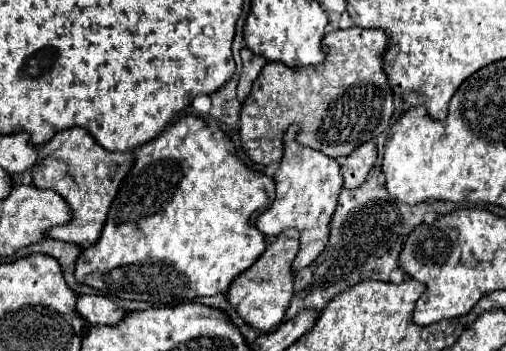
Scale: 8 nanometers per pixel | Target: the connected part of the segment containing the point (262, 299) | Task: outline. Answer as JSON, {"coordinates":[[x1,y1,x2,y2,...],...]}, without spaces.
{"coordinates":[[296,229,282,231,272,239,272,243,268,243,262,257,258,257,258,261,250,269,246,269,236,281,232,281,228,289,228,301,236,307,240,317,250,327,258,331,272,331,282,323,284,313,294,295,292,261,298,253,298,247,300,247,300,233]]}

